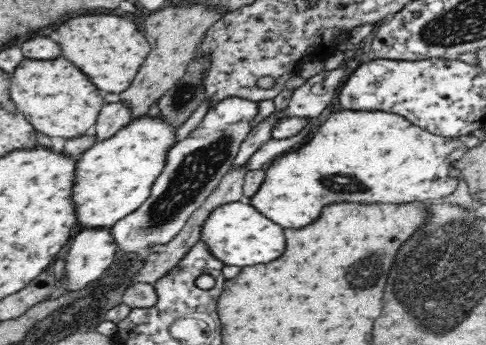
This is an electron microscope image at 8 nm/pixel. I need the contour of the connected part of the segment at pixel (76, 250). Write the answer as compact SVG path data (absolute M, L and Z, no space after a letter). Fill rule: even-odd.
M111 226L78 231L66 256L64 278L67 290L80 290L98 280L104 271L111 268L117 252L118 245Z

